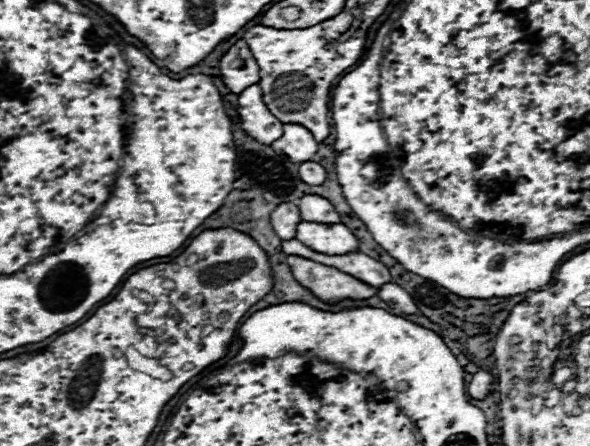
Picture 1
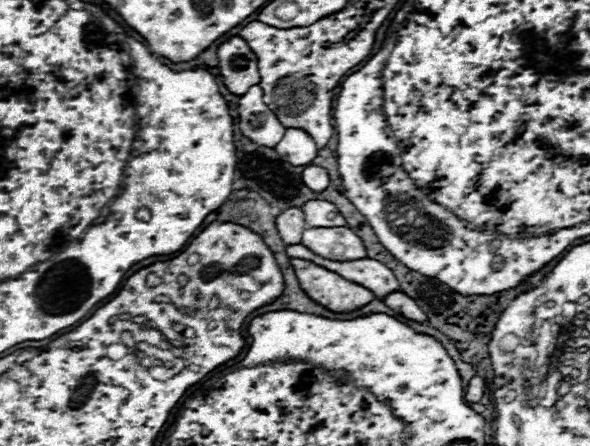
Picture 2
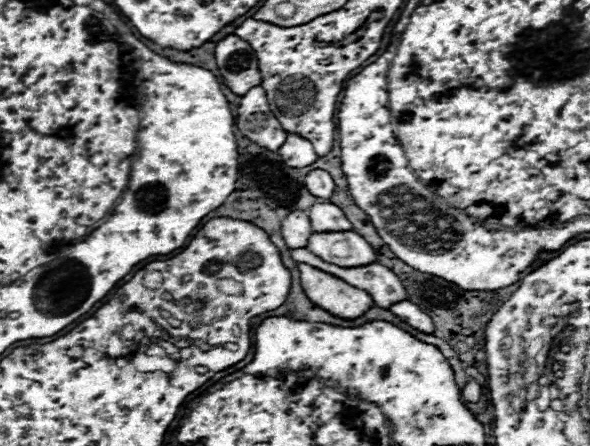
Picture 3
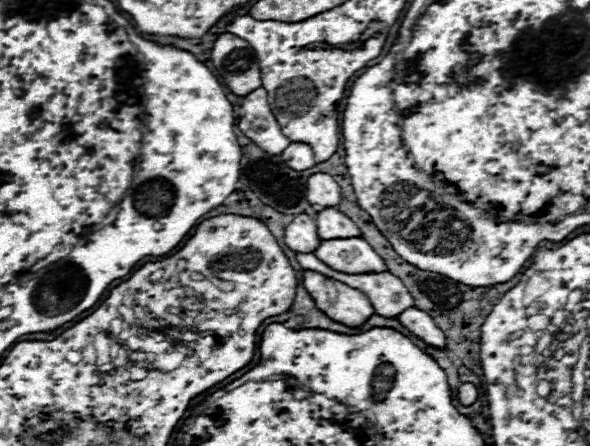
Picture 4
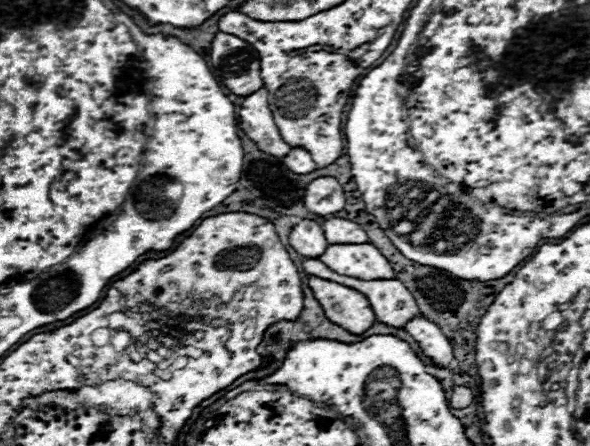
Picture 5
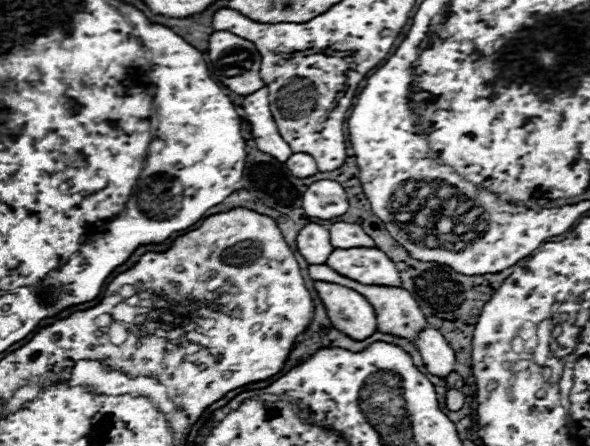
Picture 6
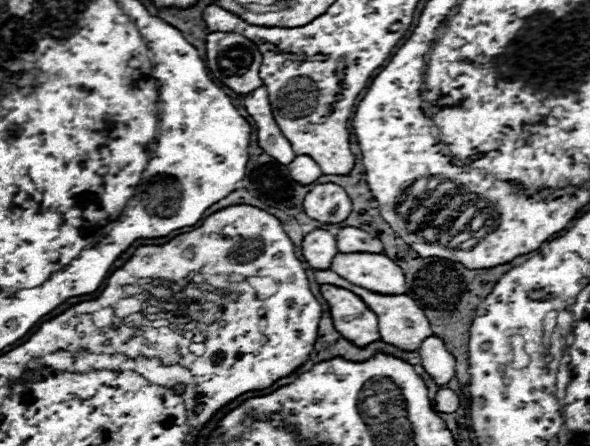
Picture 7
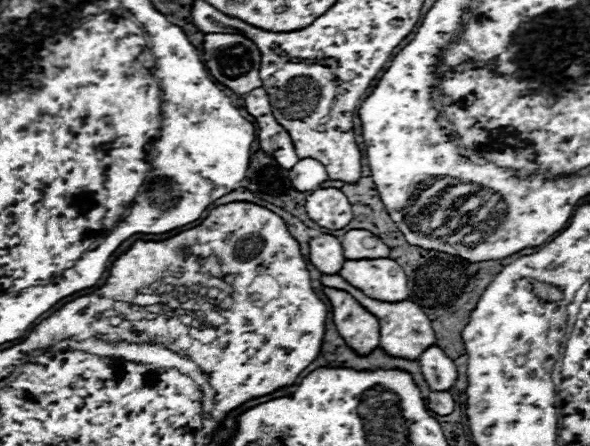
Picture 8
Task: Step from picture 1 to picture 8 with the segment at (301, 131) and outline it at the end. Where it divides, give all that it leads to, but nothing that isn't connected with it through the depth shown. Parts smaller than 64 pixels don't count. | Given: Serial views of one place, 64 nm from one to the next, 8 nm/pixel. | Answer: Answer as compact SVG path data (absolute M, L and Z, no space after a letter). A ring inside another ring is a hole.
M300 158L294 168L290 168L290 180L296 190L312 192L328 178L324 166L314 158Z

